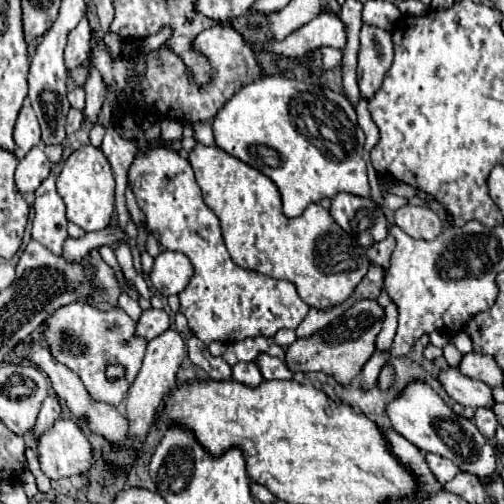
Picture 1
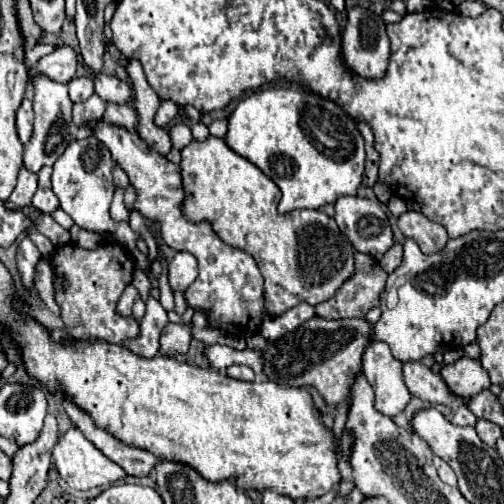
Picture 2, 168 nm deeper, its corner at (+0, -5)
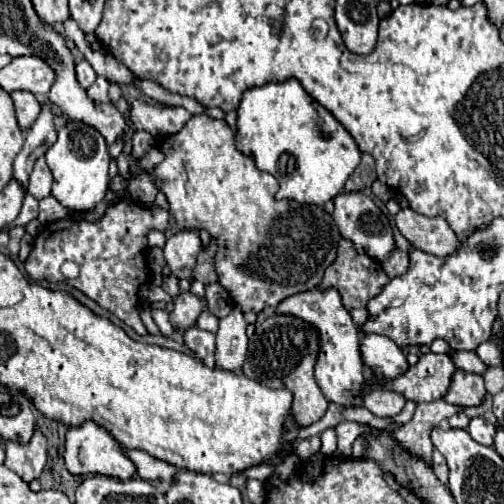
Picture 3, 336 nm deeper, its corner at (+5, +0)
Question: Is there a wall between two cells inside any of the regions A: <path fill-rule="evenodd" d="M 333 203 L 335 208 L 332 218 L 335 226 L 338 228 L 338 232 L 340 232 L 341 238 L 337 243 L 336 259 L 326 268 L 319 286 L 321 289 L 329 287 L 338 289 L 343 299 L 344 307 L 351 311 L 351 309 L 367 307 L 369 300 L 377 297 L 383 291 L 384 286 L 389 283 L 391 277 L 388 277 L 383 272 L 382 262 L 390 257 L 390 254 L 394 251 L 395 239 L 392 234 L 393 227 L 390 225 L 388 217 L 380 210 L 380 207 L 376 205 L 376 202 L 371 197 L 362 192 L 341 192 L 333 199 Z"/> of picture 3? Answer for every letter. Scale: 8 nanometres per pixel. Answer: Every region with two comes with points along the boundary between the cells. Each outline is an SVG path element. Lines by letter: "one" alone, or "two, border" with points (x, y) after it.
A: two, border (341, 238), (345, 238), (358, 251), (362, 251), (381, 264)

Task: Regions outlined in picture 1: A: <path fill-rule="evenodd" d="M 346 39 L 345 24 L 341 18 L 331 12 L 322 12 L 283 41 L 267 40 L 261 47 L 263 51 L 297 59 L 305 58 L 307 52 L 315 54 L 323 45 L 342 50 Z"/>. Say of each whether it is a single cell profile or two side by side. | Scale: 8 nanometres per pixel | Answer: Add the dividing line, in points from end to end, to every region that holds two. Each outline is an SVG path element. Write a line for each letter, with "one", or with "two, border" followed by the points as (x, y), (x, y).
A: one

